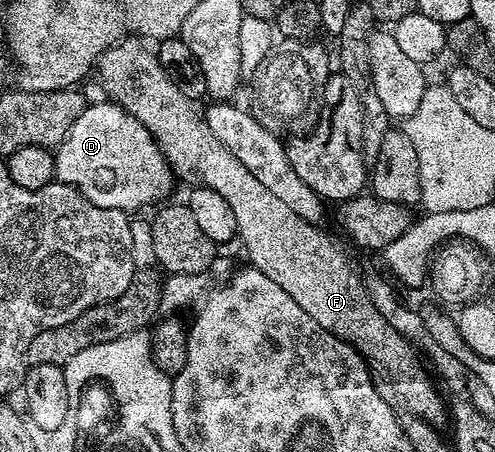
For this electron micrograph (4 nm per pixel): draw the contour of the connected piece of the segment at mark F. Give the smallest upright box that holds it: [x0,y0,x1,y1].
[97,36,449,427]

